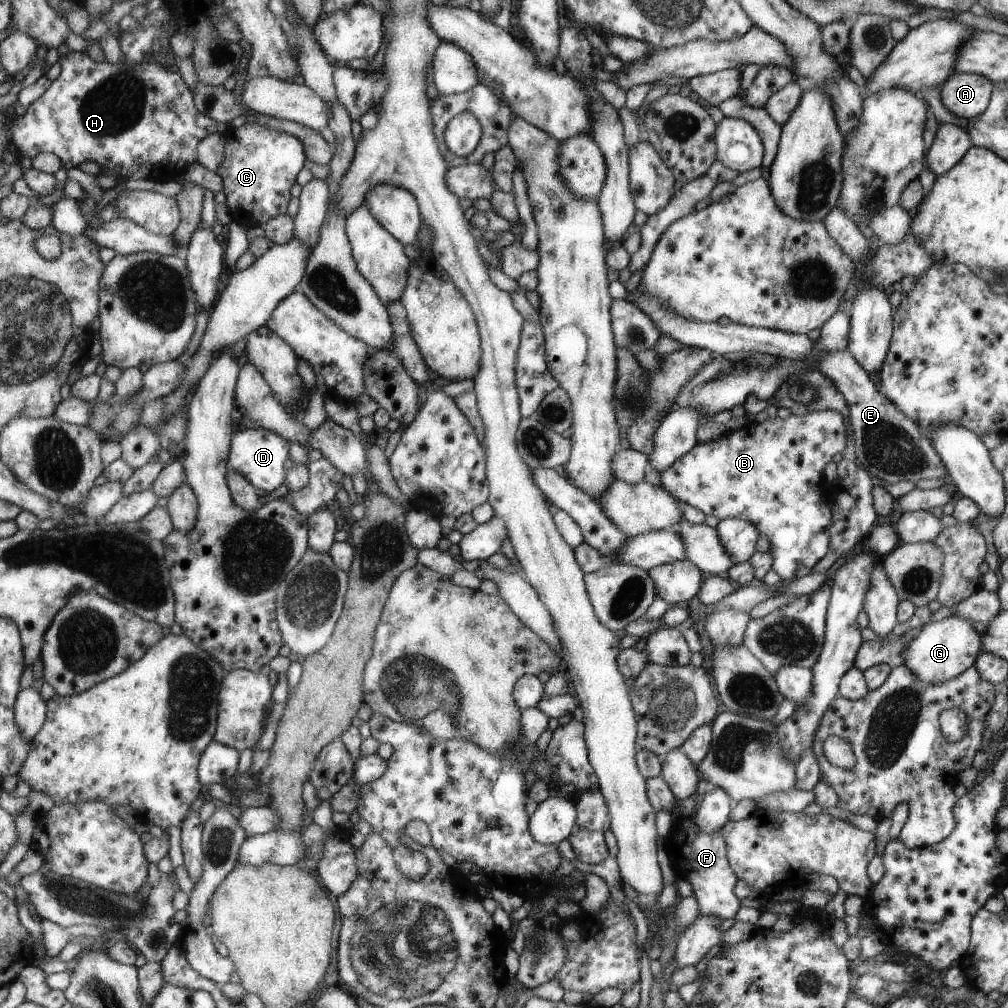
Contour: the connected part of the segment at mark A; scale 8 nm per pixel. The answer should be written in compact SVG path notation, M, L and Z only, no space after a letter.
M953 72L942 83L939 96L949 112L961 119L979 116L988 107L993 84L987 78L974 73Z

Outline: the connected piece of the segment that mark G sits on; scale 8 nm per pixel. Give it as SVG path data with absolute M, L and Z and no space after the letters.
M961 616L944 617L942 620L925 625L921 632L907 644L907 658L904 666L919 676L921 680L940 684L961 675L961 672L976 663L977 656L982 652L982 637L972 627L969 618Z

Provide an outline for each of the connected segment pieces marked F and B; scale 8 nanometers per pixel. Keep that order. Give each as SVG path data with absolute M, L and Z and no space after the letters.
M691 810L688 815L679 814L673 819L671 829L663 840L673 874L677 880L681 878L691 885L700 913L717 916L721 920L733 919L740 908L740 901L737 900L733 893L737 881L736 874L733 873L731 866L728 864L727 842L724 841L724 834L721 833L721 830L701 832L700 826L696 824L695 810Z
M815 408L812 409L809 414L803 414L803 416L795 416L790 414L785 420L780 420L777 416L759 417L756 420L749 421L741 428L735 431L725 431L717 440L711 440L710 442L697 442L694 448L691 448L684 456L681 456L676 463L671 464L664 472L659 474L661 479L661 485L667 489L677 501L687 506L697 508L705 516L713 516L717 519L725 518L739 518L751 522L756 528L759 535L767 537L771 552L773 570L781 581L783 580L795 580L805 576L805 574L811 573L811 568L825 556L827 552L827 544L829 544L829 534L827 534L827 526L831 522L831 512L827 508L827 504L823 506L823 472L827 462L832 462L831 458L837 453L843 453L847 446L846 432L844 431L844 420L842 417L834 411L825 410L818 411Z

